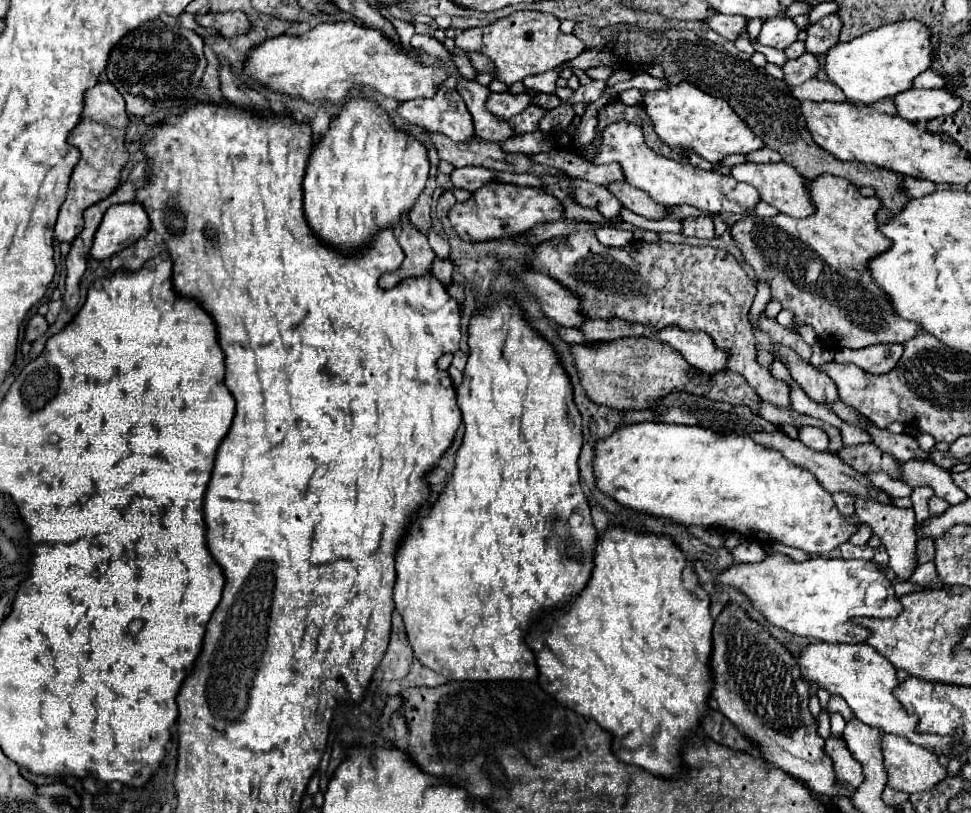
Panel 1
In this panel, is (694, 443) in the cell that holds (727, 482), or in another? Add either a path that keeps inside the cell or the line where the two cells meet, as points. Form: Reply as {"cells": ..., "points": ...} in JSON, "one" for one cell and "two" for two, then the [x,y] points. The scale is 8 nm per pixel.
{"cells":"one","points":[[708,464]]}

